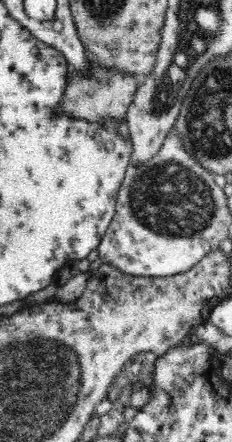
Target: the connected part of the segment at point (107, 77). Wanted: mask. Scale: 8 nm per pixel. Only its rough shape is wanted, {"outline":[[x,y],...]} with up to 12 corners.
{"outline":[[93,66],[75,70],[59,112],[95,123],[121,122],[141,82]]}

